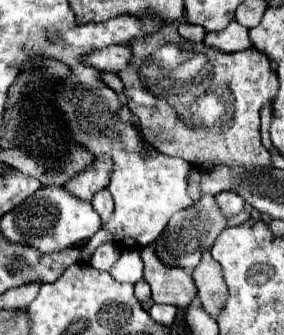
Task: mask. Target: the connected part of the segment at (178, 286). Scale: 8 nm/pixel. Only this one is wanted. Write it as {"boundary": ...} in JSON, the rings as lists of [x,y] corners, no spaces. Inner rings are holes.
{"boundary":[[[154,244],[138,250],[144,260],[144,280],[152,288],[152,300],[158,304],[174,304],[176,308],[186,308],[194,296],[194,280],[182,268],[170,268],[162,264],[154,254]]]}

